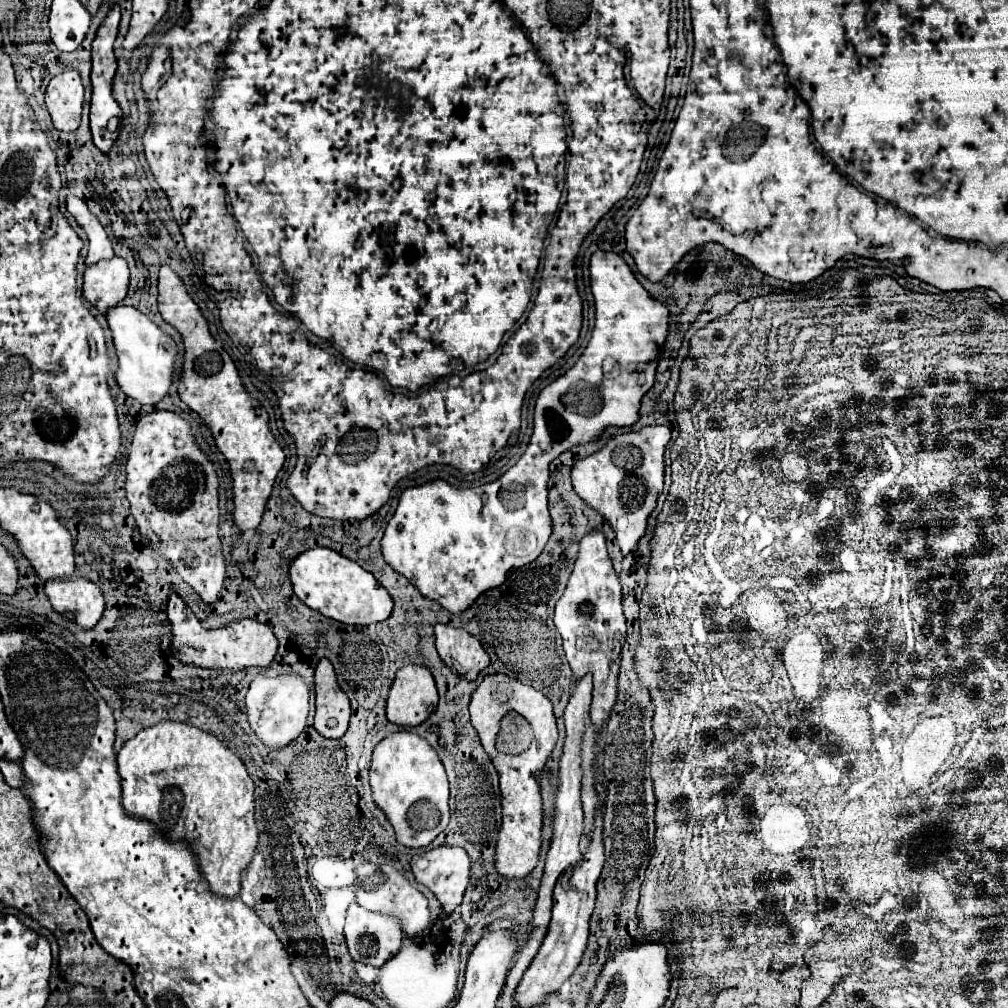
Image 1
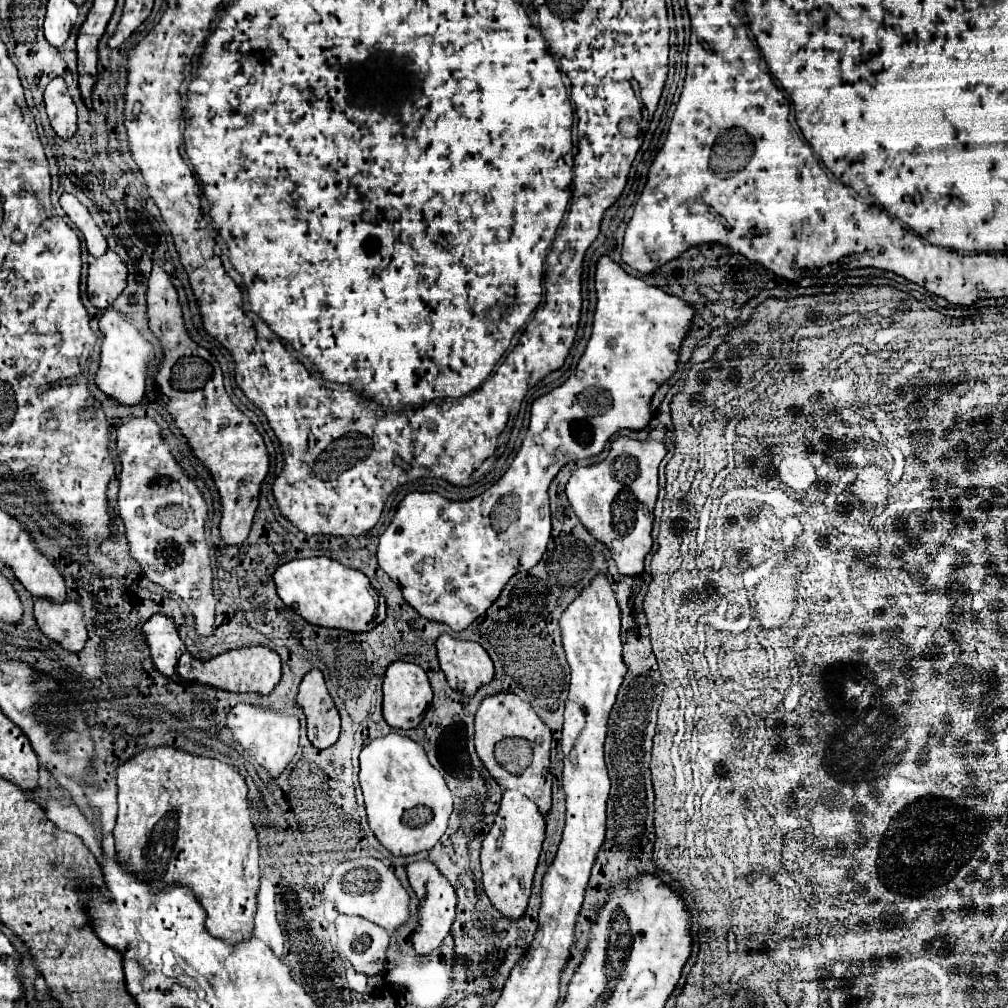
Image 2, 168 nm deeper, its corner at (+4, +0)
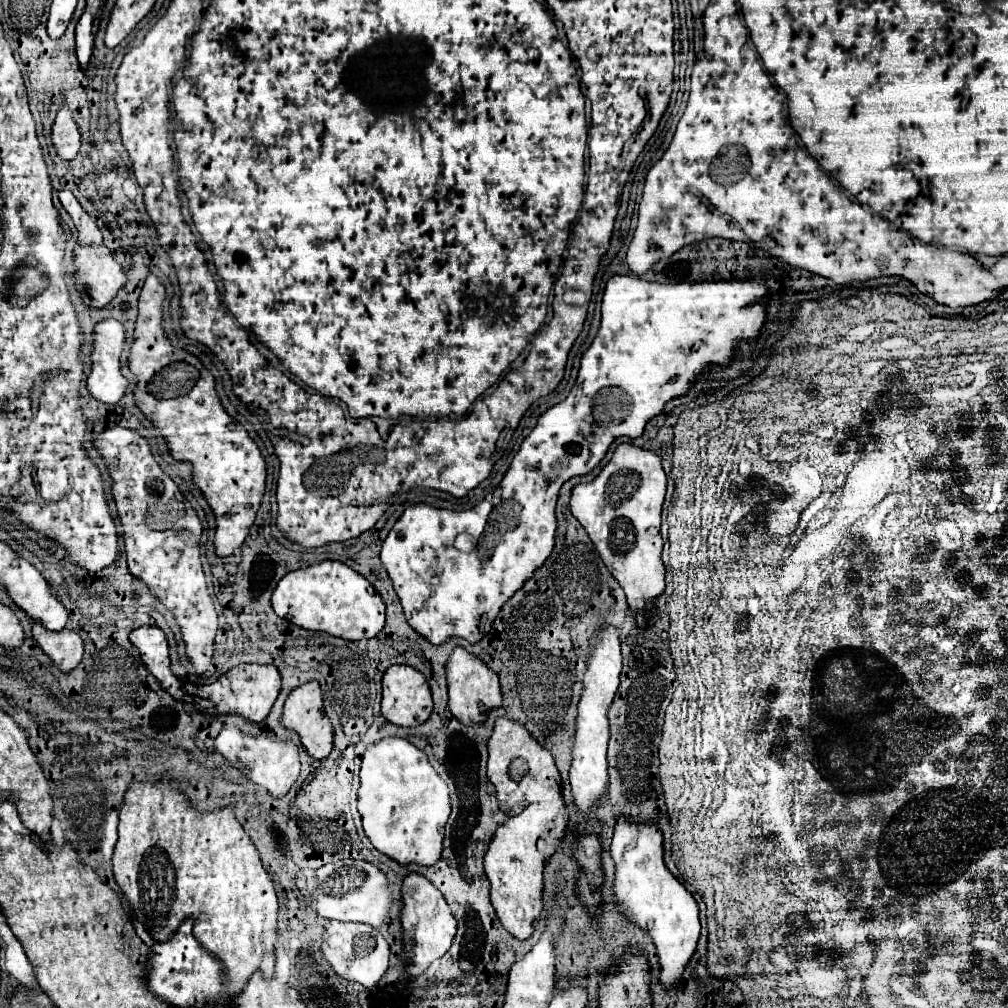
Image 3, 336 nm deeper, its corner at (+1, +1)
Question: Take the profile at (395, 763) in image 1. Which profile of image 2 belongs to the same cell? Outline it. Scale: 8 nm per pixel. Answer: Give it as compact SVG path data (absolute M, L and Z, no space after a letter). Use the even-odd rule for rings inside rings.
M390 733L370 741L360 753L360 787L372 833L392 855L416 855L430 851L446 831L452 813L452 795L442 775L430 765L422 745L410 737ZM426 807L430 819L414 823L414 809Z

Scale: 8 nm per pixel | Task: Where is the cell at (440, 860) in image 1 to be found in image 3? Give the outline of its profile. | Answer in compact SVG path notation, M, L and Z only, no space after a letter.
M411 872L403 880L403 910L401 910L401 926L403 926L403 944L405 944L405 958L409 976L415 978L427 970L427 966L441 958L457 932L457 920L445 900L445 896L433 886L431 880L425 876Z

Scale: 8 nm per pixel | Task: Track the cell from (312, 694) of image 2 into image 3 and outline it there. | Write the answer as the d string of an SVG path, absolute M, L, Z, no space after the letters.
M319 682L295 688L283 710L283 724L301 736L301 744L313 758L327 758L333 748L333 724L325 716Z

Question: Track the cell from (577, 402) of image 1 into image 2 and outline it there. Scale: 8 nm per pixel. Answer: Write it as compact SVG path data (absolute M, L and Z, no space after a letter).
M600 257L598 261L596 293L598 305L594 313L594 329L580 363L564 385L534 401L530 427L522 447L502 479L470 501L448 501L438 493L408 493L380 537L376 553L378 565L394 583L398 583L406 603L424 619L444 623L454 631L464 631L470 623L482 617L512 575L532 569L542 559L552 531L548 487L556 473L570 461L602 453L606 441L616 431L640 431L648 425L650 401L658 391L658 385L666 383L676 371L680 347L692 329L696 311L688 301L668 295L642 279L634 279L610 257Z

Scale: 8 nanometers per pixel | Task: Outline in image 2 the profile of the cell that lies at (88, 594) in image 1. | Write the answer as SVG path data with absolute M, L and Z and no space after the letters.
M36 599L36 603L34 603L34 619L36 619L40 631L48 639L60 643L66 651L70 651L70 653L80 653L82 651L82 647L86 643L86 625L84 625L82 607L76 601L66 601L66 603L56 605L56 603L50 603L46 599Z

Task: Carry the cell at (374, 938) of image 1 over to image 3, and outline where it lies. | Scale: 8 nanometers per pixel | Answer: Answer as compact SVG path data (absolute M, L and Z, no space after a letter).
M333 920L323 936L323 956L331 964L333 972L349 982L357 982L365 988L375 986L389 966L389 944L385 942L383 934L369 926L369 924L355 924L355 922L339 922Z

